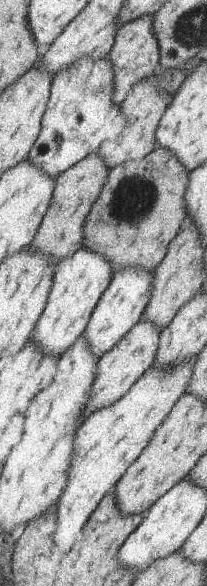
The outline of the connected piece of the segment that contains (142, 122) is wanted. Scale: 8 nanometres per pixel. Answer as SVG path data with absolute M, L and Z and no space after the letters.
M154 77L144 79L134 87L134 91L121 105L124 113L122 128L114 139L103 143L98 151L100 157L106 161L106 165L110 167L110 170L132 160L143 160L150 153L160 148L158 139L156 139L156 131L158 131L162 117L168 111L168 106L173 98L170 93L160 89L158 81Z

